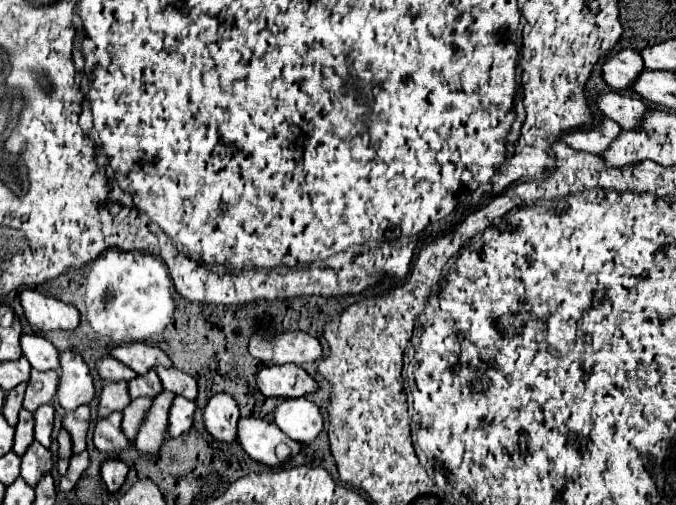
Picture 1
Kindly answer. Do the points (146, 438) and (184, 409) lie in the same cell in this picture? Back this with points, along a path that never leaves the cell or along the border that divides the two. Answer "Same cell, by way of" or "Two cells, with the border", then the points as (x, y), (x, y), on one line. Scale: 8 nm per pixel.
Two cells, with the border (168, 435), (167, 424), (169, 419), (169, 410), (171, 409), (173, 398), (176, 395)

